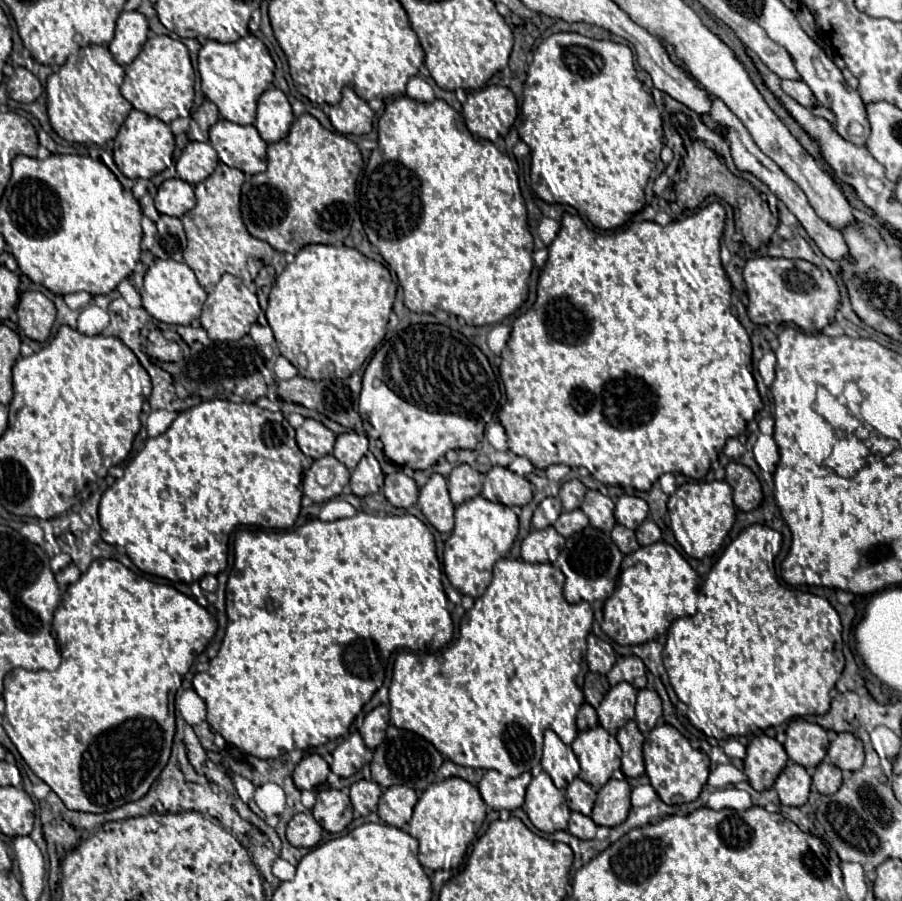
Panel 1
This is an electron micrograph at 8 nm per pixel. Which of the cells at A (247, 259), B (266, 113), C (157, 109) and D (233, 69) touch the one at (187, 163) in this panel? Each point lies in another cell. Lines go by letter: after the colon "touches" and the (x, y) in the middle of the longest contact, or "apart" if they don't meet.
A: touches (208, 176)
B: apart
C: apart
D: apart

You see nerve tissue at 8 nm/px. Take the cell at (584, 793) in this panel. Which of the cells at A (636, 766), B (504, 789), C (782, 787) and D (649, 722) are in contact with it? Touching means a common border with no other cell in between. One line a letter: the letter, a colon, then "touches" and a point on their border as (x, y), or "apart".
A: apart
B: apart
C: apart
D: apart

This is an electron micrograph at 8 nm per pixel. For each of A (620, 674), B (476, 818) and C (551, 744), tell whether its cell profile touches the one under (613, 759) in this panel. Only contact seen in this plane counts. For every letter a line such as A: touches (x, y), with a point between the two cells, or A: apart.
A: apart
B: apart
C: touches (576, 759)

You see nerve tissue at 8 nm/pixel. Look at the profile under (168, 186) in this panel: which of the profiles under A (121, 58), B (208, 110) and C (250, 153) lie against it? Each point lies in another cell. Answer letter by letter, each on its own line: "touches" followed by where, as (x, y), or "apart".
A: apart
B: apart
C: apart

